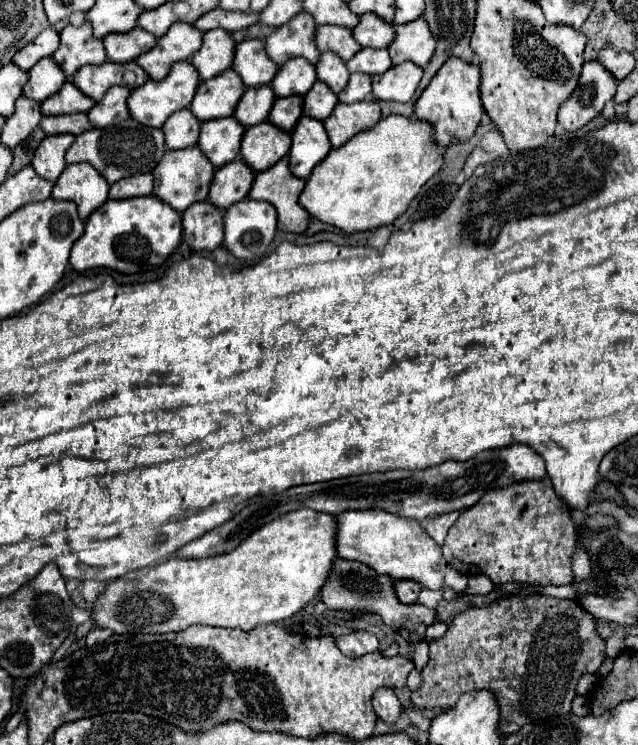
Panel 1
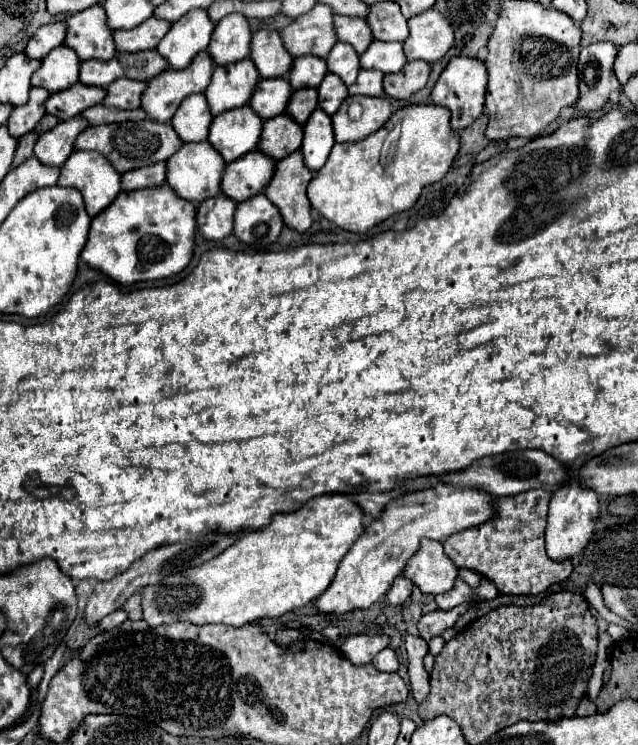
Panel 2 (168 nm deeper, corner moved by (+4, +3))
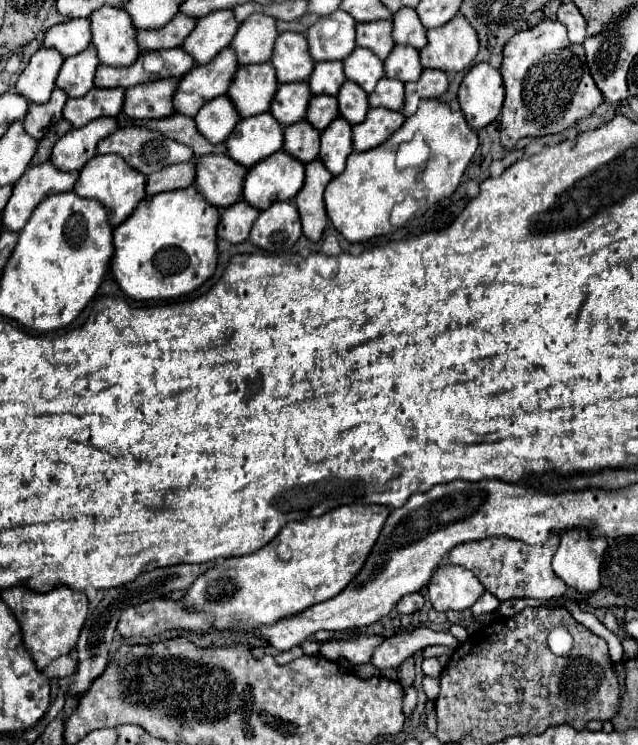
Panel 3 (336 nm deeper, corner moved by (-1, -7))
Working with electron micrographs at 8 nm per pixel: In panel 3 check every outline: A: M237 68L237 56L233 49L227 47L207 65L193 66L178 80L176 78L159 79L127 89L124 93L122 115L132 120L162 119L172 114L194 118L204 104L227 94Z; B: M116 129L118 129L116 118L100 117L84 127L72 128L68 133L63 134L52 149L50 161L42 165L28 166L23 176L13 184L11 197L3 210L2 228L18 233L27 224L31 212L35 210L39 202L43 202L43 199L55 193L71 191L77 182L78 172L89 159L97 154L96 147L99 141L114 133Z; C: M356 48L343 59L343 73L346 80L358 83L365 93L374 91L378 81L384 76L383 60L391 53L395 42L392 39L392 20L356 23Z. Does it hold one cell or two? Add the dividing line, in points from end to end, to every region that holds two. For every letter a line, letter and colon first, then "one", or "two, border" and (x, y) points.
A: two, border (178, 80), (171, 97), (174, 113)
B: two, border (50, 161), (60, 170), (78, 171)
C: two, border (356, 46), (369, 48), (382, 60)

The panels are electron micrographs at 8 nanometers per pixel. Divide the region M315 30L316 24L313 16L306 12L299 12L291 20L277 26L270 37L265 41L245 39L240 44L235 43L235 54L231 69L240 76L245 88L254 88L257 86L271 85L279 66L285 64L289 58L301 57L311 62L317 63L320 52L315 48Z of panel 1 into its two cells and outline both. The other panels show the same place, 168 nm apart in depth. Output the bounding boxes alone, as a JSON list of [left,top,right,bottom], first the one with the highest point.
[[264,12,320,66],[231,39,279,88]]

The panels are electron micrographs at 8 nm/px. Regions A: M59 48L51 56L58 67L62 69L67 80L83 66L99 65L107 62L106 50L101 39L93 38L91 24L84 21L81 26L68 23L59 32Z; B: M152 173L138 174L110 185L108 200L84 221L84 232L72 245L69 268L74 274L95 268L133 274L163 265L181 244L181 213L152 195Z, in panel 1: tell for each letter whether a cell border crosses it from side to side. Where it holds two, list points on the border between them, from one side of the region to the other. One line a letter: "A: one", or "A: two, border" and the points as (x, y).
A: one
B: two, border (151, 195), (129, 198), (108, 199)

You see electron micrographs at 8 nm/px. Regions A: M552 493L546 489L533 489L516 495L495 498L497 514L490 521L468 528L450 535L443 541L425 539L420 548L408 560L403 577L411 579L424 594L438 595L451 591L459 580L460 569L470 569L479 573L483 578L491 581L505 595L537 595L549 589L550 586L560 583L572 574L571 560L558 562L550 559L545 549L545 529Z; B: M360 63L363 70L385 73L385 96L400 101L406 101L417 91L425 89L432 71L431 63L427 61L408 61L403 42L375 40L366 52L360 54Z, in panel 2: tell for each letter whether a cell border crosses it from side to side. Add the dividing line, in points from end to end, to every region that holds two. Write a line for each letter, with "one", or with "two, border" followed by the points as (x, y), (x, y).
A: two, border (442, 541), (443, 550), (459, 569)
B: two, border (407, 60), (399, 72), (385, 74)

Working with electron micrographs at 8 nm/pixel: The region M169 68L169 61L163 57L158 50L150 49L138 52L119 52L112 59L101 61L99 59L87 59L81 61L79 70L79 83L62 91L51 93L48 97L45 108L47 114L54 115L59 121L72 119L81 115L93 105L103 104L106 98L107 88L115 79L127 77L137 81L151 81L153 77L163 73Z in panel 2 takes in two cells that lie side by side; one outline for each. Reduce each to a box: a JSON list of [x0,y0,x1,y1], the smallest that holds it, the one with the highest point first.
[[79,50,169,88],[45,83,107,121]]

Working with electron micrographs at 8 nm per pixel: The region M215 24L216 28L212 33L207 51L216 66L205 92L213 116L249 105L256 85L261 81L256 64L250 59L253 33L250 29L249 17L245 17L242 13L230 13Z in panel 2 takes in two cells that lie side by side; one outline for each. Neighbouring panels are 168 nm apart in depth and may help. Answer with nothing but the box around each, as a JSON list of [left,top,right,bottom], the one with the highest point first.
[[209,13,253,65],[205,56,261,116]]

